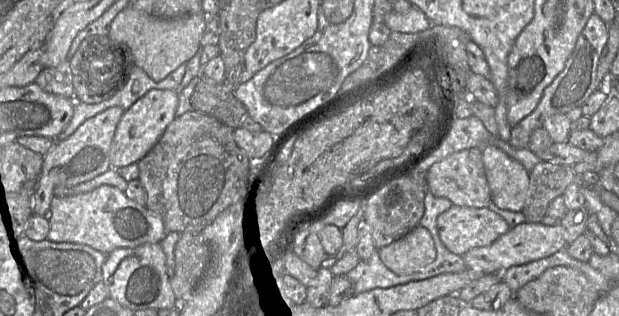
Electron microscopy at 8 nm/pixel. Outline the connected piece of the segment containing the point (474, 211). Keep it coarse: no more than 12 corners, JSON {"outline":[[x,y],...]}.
{"outline":[[455,205],[438,215],[444,246],[460,256],[510,229],[488,207]]}

